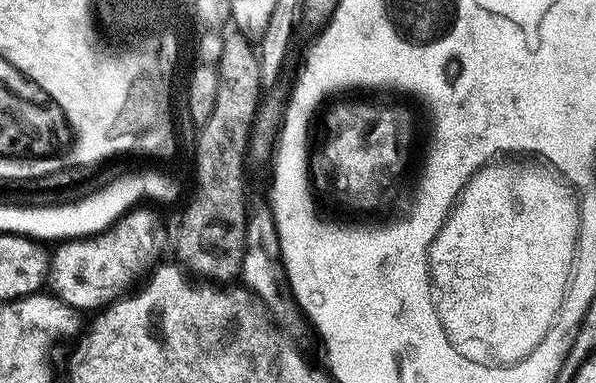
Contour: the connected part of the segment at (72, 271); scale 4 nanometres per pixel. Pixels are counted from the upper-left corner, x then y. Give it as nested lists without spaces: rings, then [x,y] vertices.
[[[135,207],[118,218],[115,225],[109,226],[102,233],[89,237],[79,237],[76,240],[61,240],[50,253],[50,281],[56,284],[55,292],[60,300],[77,311],[83,309],[95,310],[109,300],[108,293],[115,289],[124,289],[139,275],[139,265],[152,253],[156,245],[156,217],[148,209]]]

